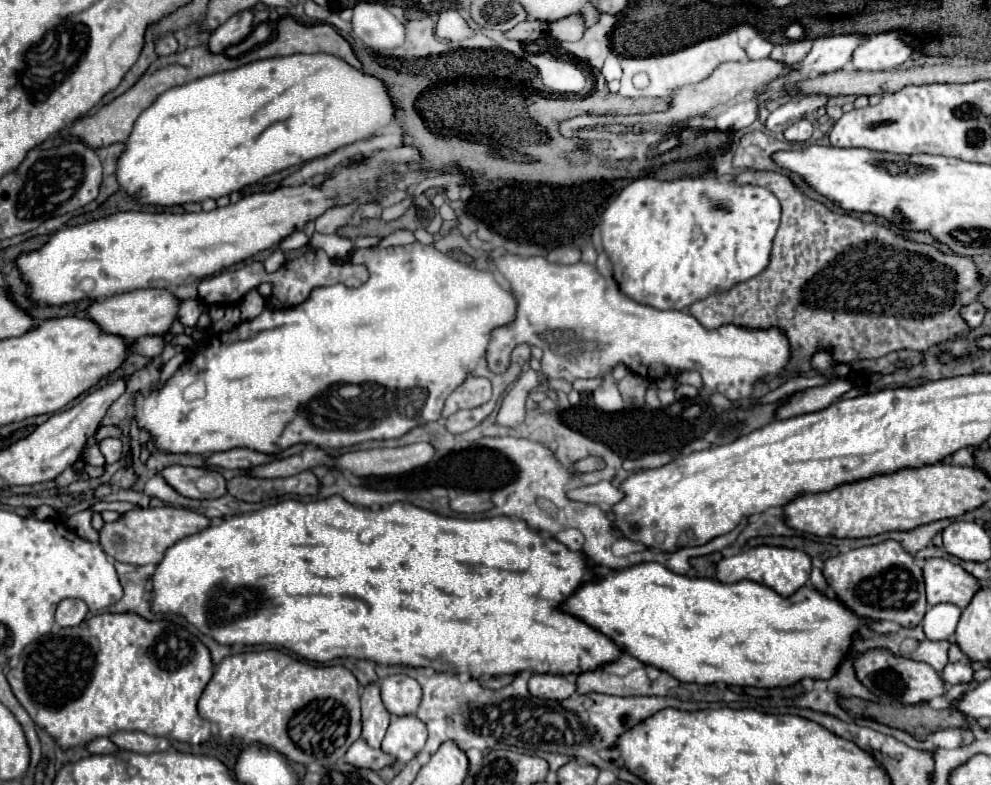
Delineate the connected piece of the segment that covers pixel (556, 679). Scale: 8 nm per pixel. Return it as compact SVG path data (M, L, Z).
M533 674L529 678L529 692L545 700L565 700L575 694L575 682L557 674Z

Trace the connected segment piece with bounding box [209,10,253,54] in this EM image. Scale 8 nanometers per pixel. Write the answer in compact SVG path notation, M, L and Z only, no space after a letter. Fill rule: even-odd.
M251 10L239 12L231 20L227 20L223 26L219 26L215 32L211 32L209 48L215 54L225 52L225 48L245 40L251 34L251 30L253 30L253 12Z

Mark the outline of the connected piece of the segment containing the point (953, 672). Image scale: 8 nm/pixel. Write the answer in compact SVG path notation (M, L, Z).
M964 659L959 662L948 663L941 674L943 681L950 684L969 682L971 676L973 676L973 668Z

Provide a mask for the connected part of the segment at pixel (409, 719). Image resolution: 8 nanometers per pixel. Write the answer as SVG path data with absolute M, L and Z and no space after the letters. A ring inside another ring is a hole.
M395 716L383 738L381 750L395 758L395 764L405 766L425 746L427 726L417 716Z

